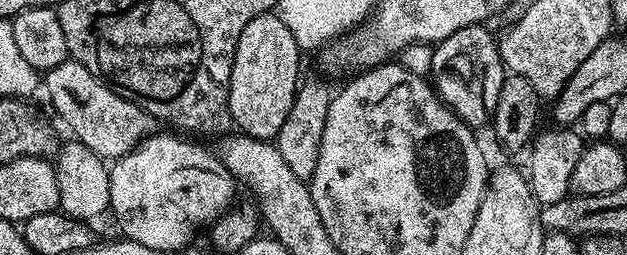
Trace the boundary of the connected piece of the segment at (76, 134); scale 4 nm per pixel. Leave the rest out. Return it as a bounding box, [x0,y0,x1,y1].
[44,58,156,162]

